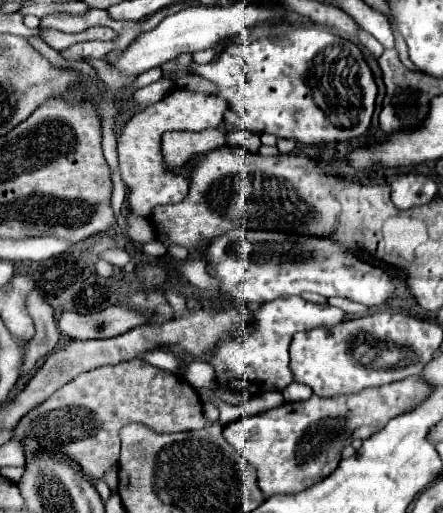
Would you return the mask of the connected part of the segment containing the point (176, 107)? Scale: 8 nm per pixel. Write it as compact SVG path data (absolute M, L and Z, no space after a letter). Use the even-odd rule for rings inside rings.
M172 89L158 103L134 113L130 121L124 123L122 133L118 137L118 161L122 181L130 191L130 207L138 217L148 217L156 205L180 203L188 193L188 179L182 175L174 175L164 167L160 155L160 137L166 131L204 131L218 127L222 123L222 115L228 109L228 103L216 95L202 95L188 89Z

